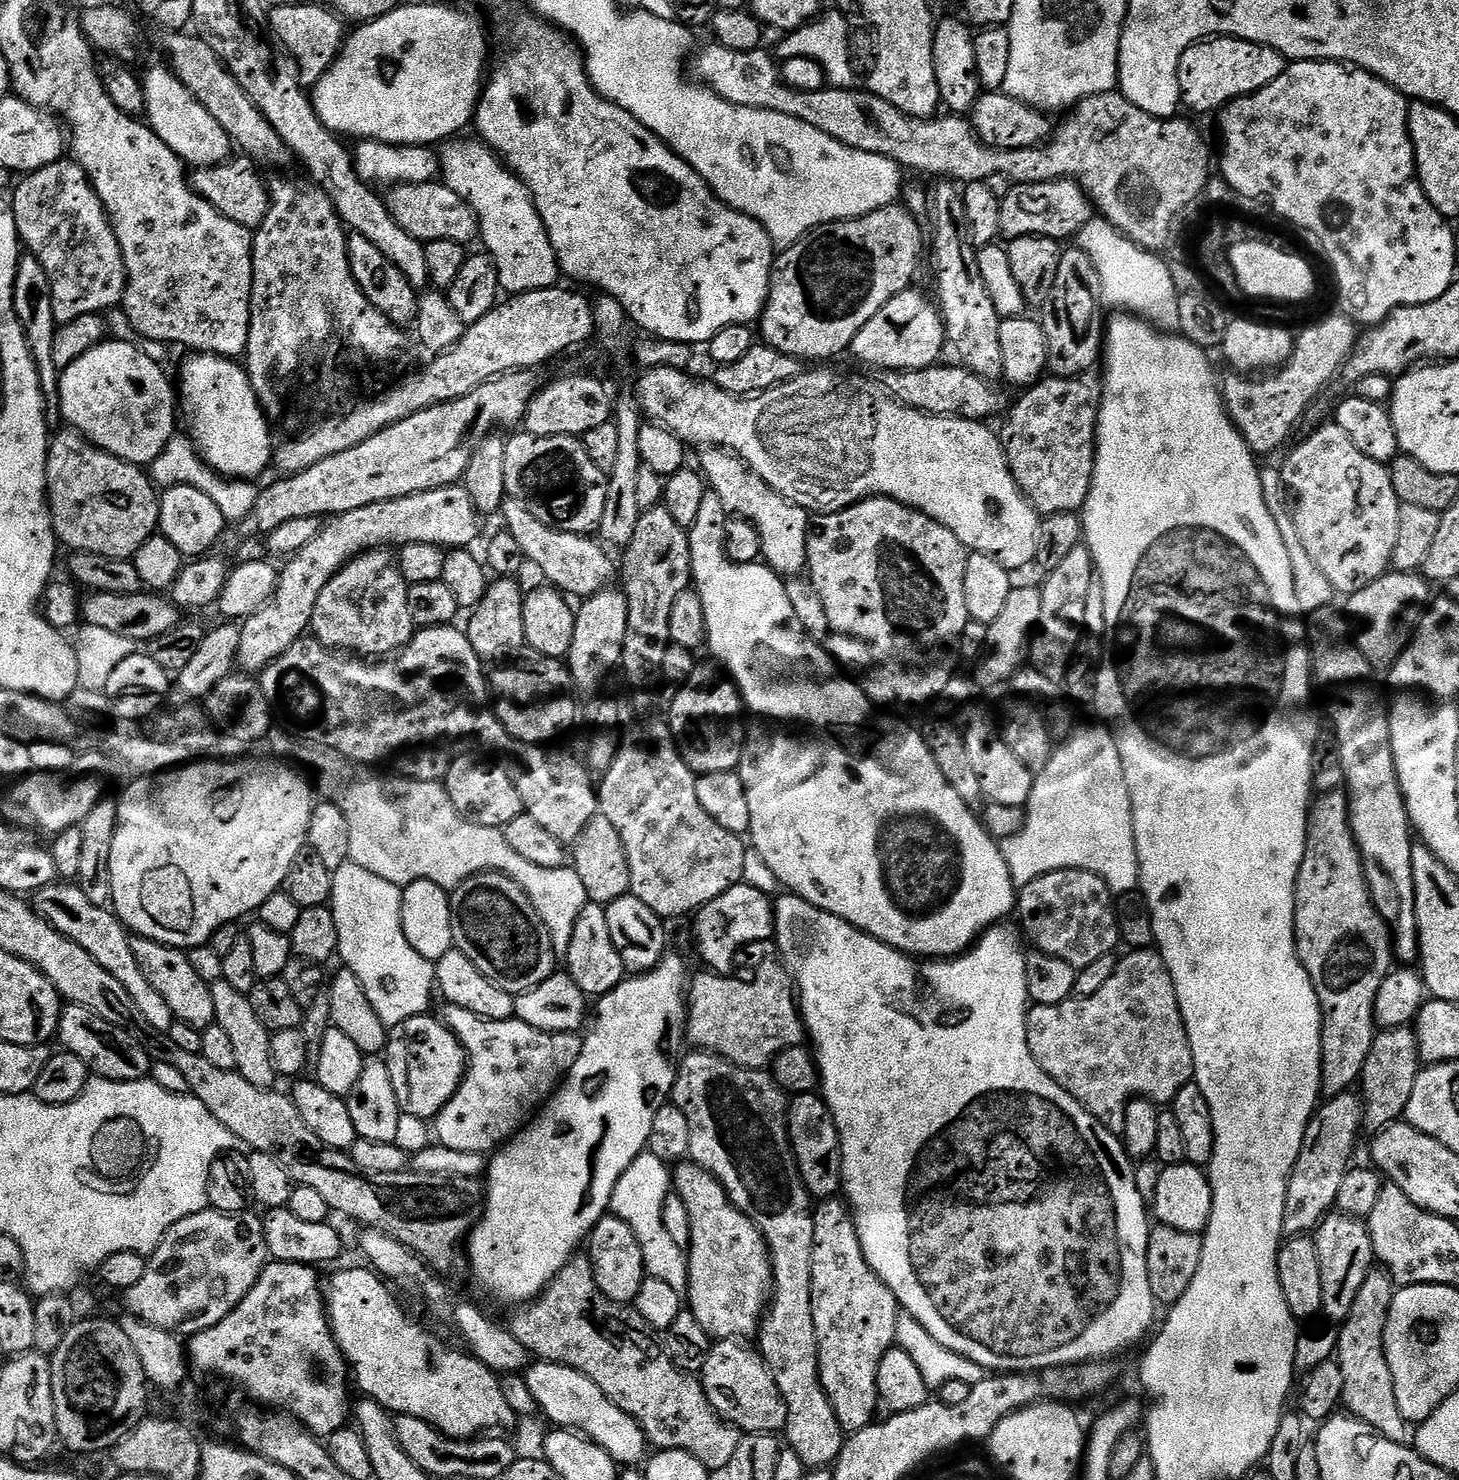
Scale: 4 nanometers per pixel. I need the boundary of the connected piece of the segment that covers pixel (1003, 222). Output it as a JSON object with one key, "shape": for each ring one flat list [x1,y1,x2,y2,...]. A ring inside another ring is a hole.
{"shape":[[1051,180,1033,184,1012,184,1008,193,1000,198,1002,215,998,218,1000,236,1005,241,1026,238,1027,236,1048,236,1052,240,1067,241,1067,236,1075,237,1094,218,1094,205,1074,180]]}

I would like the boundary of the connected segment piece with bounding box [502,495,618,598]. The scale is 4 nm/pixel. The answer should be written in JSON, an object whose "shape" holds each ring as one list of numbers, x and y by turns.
{"shape":[[510,495,504,498,503,516,503,527,518,541,518,546,522,546,525,561,531,567,533,564,548,579,545,581,565,596,587,598,617,583,617,561,614,562,608,557,609,549,599,539,546,526,546,522,538,522,538,518,534,518,534,514,526,510,526,502,518,502,518,498]]}

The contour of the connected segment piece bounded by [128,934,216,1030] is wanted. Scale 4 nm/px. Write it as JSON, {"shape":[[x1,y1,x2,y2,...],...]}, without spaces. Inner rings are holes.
{"shape":[[135,934,129,935,128,941,130,951,138,962,138,970,142,970,142,974,146,974,146,982,150,982,150,986,162,994,166,1006,170,1006,173,1017,179,1023,203,1030,216,1022,212,985,198,978,197,972,190,967,190,958,185,949,171,948,169,944,159,944,157,940]]}

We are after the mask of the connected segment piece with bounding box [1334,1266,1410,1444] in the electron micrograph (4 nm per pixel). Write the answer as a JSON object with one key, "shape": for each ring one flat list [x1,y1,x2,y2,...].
{"shape":[[1373,1267,1366,1274,1366,1282,1362,1282,1362,1290,1358,1290,1358,1298,1354,1298,1350,1314,1339,1325,1334,1359,1342,1370,1343,1411,1366,1422,1390,1442,1408,1444,1410,1425,1406,1418,1402,1418,1402,1410,1398,1410,1398,1398,1394,1395,1394,1374,1390,1374,1390,1362,1386,1362,1384,1349,1386,1318,1397,1291,1397,1285,1383,1267]]}

